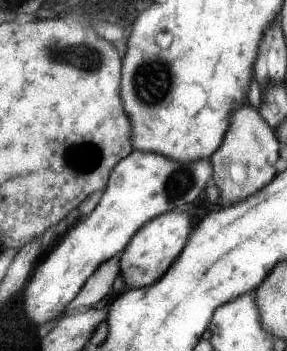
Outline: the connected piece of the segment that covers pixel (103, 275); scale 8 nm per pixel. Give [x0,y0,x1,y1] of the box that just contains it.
[70,255,120,309]

